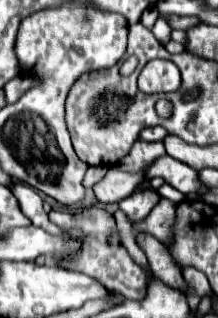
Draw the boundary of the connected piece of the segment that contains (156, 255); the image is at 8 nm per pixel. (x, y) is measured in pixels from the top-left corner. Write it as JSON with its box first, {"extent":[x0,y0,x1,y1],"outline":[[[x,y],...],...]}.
{"extent":[136,234,186,290],"outline":[[[140,234],[140,236],[136,238],[136,244],[144,250],[148,262],[150,262],[152,272],[154,272],[164,284],[168,284],[168,286],[172,286],[172,288],[186,290],[186,282],[184,282],[184,278],[182,278],[182,272],[178,270],[178,266],[174,264],[172,256],[168,254],[166,246],[164,246],[160,240],[156,240],[156,238],[150,236],[150,234]]]}

